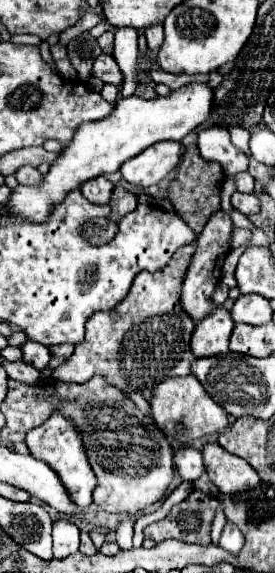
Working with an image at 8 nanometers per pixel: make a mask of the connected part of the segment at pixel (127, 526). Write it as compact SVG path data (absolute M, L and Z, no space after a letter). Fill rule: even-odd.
M140 514L136 516L130 516L128 520L124 520L118 530L116 530L116 542L122 550L132 550L132 526L134 526L134 518L138 518Z

